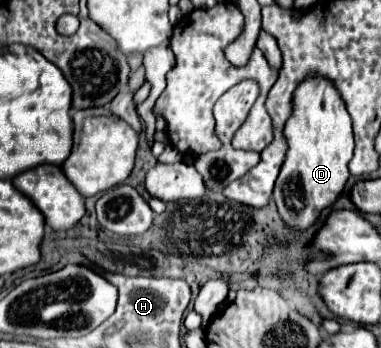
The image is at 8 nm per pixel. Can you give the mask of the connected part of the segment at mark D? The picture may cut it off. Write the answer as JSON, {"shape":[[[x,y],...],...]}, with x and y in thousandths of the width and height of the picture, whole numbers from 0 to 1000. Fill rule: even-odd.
{"shape":[[[814,213],[787,236],[766,270],[766,328],[751,345],[745,397],[756,408],[756,431],[714,569],[740,632],[761,655],[793,661],[829,638],[845,598],[877,586],[919,506],[913,466],[929,431],[924,345],[882,241],[866,224]],[[756,580],[793,580],[793,598],[761,598]]]}

